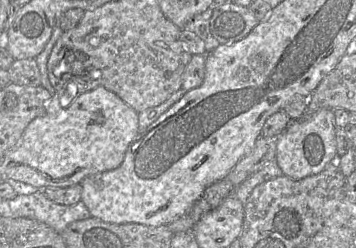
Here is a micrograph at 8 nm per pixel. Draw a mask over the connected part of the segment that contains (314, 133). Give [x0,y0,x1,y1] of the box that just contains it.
[275,109,337,180]

